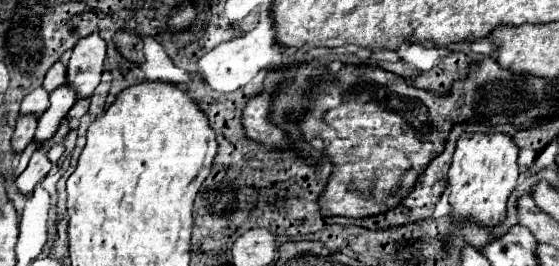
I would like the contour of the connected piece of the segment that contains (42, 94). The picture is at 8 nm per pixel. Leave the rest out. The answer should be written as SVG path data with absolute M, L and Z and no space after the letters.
M38 87L38 89L34 89L30 95L26 95L22 99L20 115L32 113L36 119L40 119L40 115L46 111L46 107L48 107L48 93L42 87Z

